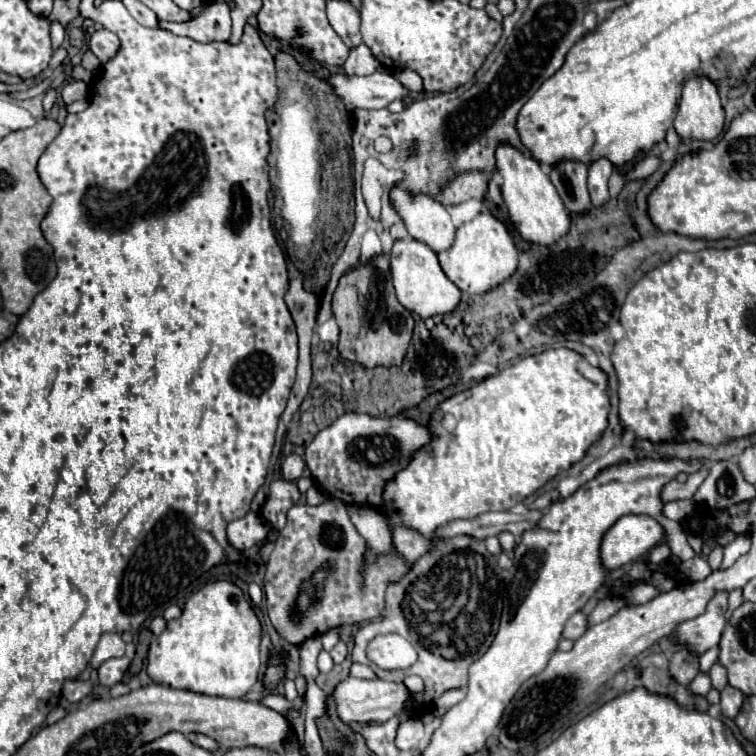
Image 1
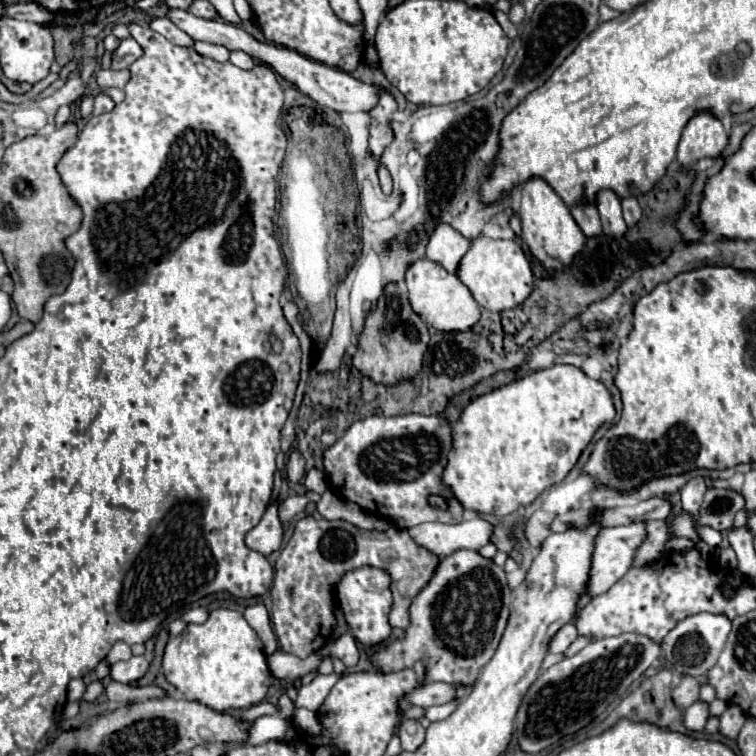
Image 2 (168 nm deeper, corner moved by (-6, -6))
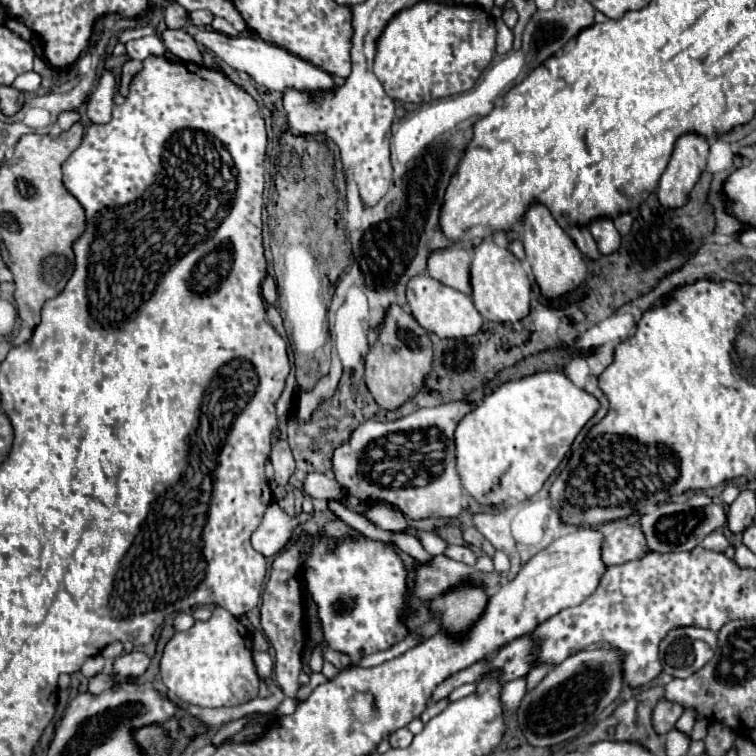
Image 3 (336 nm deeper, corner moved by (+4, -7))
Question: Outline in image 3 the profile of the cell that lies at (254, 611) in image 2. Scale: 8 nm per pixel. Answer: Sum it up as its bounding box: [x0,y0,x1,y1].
[254,651,274,677]

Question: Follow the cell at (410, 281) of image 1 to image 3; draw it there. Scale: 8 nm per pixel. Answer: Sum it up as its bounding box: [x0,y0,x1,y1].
[408,275,484,339]

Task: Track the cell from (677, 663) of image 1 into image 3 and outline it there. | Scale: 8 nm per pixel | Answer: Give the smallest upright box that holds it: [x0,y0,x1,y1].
[652,699,684,735]

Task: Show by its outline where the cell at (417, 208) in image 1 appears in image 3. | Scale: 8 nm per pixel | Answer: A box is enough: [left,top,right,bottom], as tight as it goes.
[428,247,472,295]

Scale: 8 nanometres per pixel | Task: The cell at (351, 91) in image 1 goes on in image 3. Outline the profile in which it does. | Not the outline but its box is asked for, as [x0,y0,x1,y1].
[188,25,334,91]

